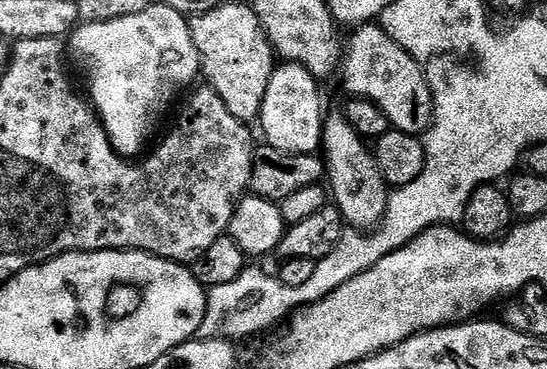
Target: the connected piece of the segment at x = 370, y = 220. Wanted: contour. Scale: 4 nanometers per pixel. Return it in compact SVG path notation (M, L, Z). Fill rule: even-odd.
M331 114L324 120L320 150L323 152L325 174L331 188L331 199L341 208L346 224L353 229L373 229L389 209L391 188L379 173L376 154L369 151L366 140L344 114ZM330 183L330 184L329 184ZM333 186L333 191L332 187Z

